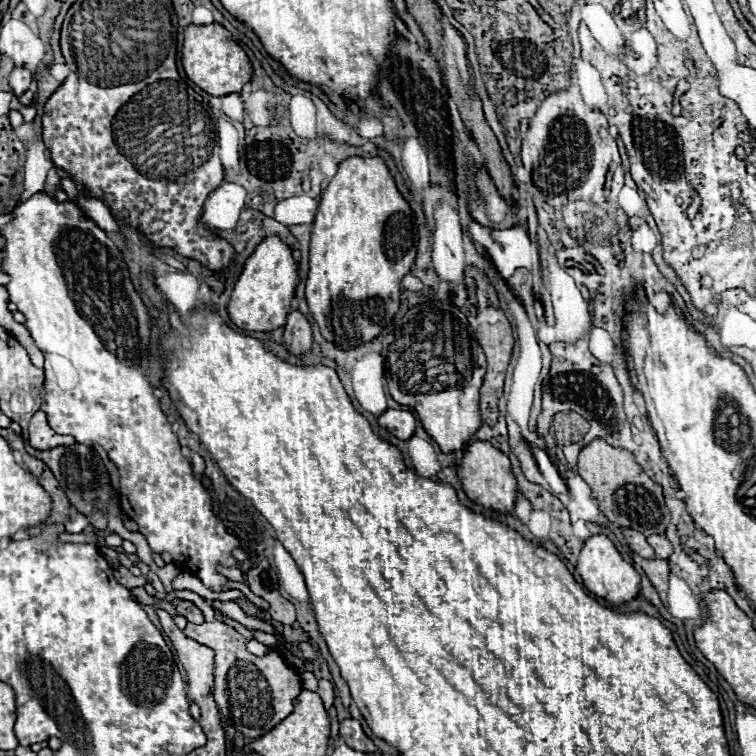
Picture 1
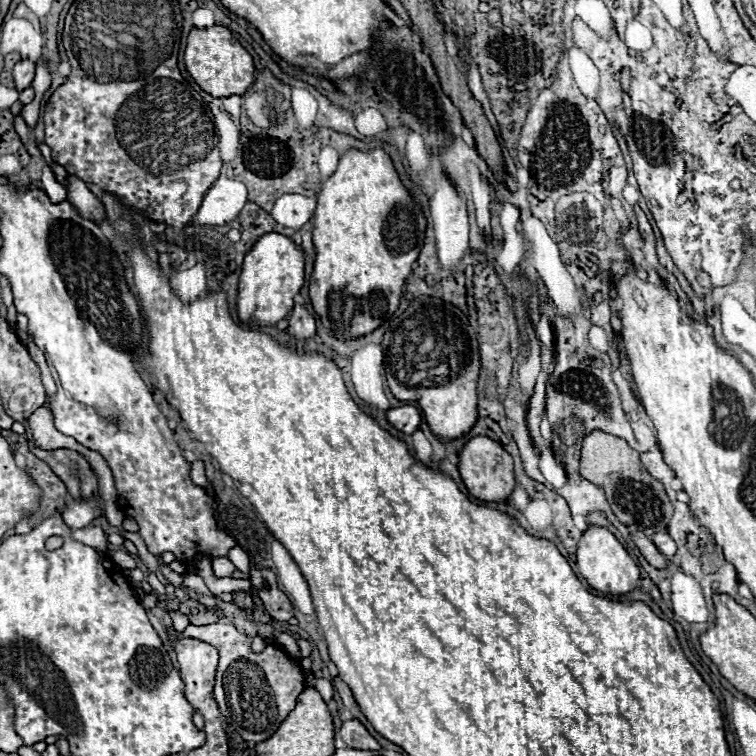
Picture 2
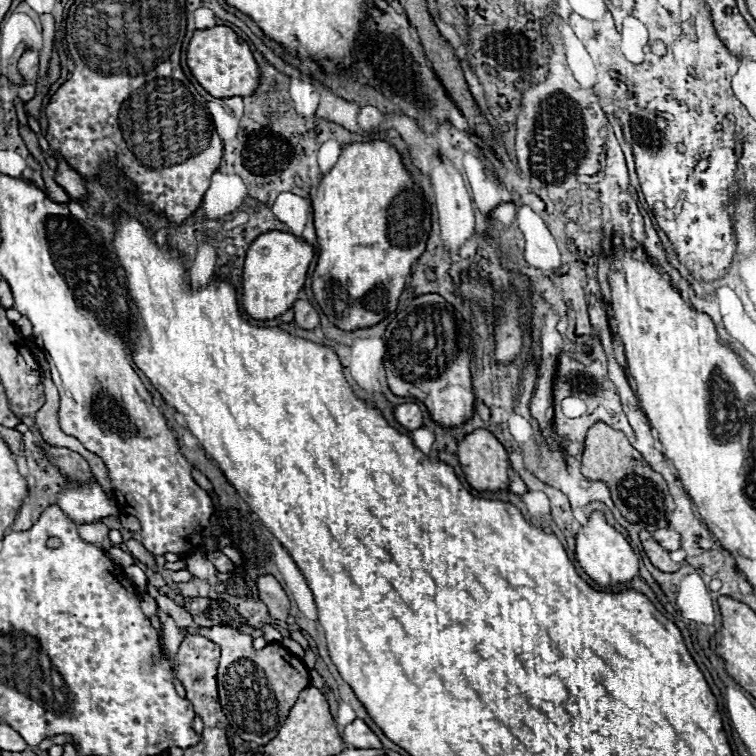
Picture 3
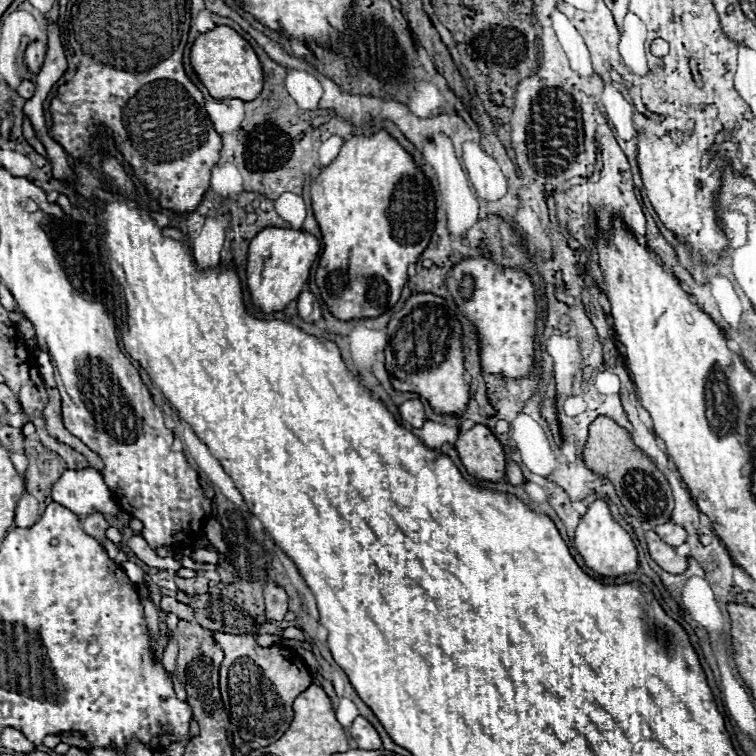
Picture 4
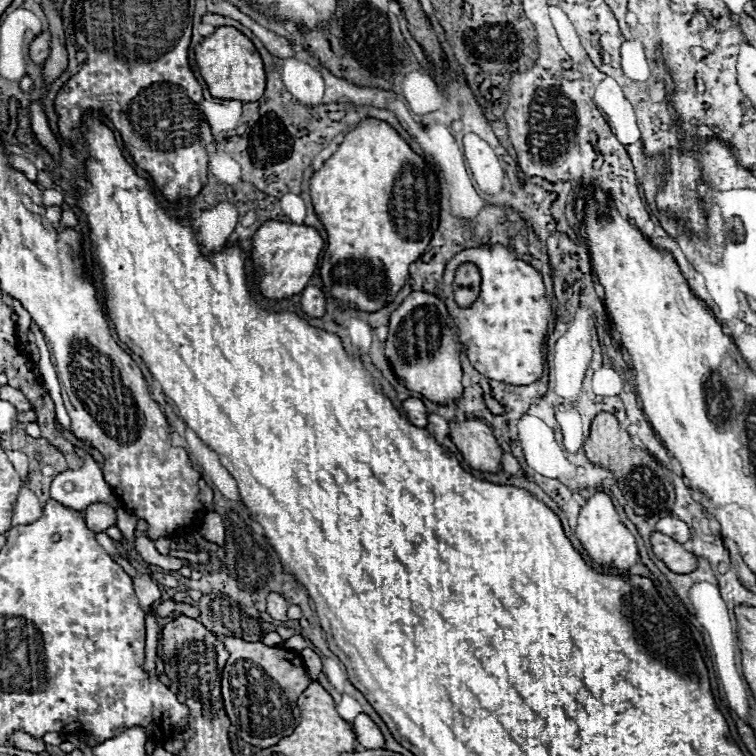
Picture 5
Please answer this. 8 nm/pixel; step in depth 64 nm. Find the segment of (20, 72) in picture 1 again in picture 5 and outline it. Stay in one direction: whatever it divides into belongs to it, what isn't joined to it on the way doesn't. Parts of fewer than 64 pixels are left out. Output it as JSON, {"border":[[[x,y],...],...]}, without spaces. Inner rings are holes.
{"border":[[[44,30],[42,34],[38,34],[34,38],[34,42],[30,44],[30,58],[34,62],[44,62],[48,56],[50,56],[50,40],[52,40],[52,34],[50,30]]]}

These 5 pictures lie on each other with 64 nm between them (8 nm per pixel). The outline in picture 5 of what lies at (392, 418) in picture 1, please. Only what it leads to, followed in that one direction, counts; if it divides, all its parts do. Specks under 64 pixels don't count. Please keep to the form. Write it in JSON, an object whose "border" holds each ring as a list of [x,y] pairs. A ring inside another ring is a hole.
{"border":[[[408,398],[402,402],[402,408],[404,408],[404,414],[410,418],[412,424],[424,428],[428,424],[428,414],[426,414],[426,406],[420,398]]]}

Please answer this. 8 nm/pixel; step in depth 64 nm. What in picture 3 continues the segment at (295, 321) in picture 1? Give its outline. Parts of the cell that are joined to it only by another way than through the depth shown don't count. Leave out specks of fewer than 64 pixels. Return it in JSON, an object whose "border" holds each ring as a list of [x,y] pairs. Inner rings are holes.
{"border":[[[296,300],[294,302],[294,320],[298,326],[302,328],[316,328],[318,322],[320,322],[320,316],[318,316],[318,310],[310,304],[310,300]]]}

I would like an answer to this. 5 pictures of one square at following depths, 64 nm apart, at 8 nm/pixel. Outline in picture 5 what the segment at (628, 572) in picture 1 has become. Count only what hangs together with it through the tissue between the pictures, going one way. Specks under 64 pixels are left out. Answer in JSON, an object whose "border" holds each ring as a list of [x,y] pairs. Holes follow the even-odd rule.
{"border":[[[596,492],[592,498],[588,498],[588,502],[580,508],[580,516],[578,516],[578,526],[576,526],[576,536],[582,542],[584,550],[588,552],[588,556],[592,558],[592,562],[604,566],[604,568],[612,568],[612,570],[626,570],[630,568],[636,558],[638,558],[638,550],[636,550],[636,540],[630,534],[630,530],[620,522],[620,516],[614,508],[614,502],[608,494],[604,492]]]}

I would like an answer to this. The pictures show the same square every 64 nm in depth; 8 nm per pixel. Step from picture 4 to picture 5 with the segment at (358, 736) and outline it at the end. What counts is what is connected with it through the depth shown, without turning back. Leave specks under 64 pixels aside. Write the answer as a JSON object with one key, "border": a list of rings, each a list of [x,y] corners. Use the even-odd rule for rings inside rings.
{"border":[[[360,714],[354,722],[354,732],[356,732],[356,738],[358,742],[364,746],[364,748],[382,748],[384,746],[384,736],[380,732],[380,728],[370,720],[368,714]]]}

